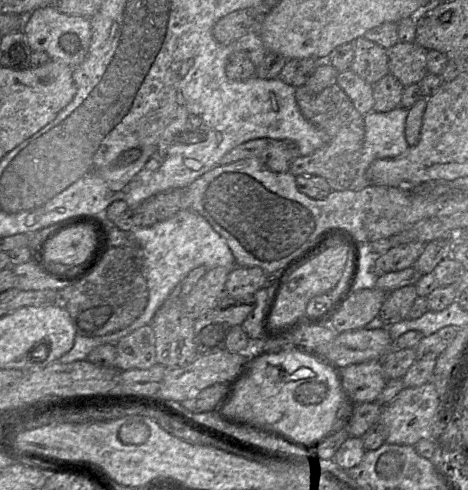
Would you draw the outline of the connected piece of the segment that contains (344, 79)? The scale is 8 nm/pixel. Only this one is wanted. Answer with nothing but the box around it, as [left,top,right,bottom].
[335,70,373,115]

